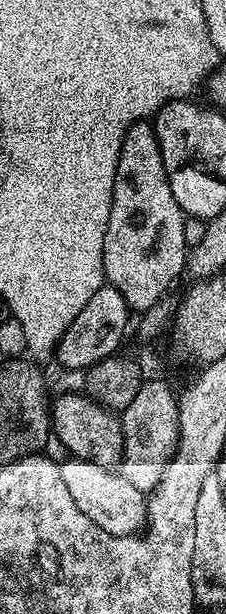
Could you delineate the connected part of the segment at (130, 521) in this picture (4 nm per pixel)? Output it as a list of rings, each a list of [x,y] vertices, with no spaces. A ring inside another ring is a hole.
[[[67,458],[67,463],[60,466],[60,477],[64,477],[64,485],[68,493],[72,493],[72,501],[76,501],[76,509],[88,517],[104,533],[124,537],[138,535],[146,526],[147,492],[135,489],[121,473],[107,467],[92,465],[83,459]]]

